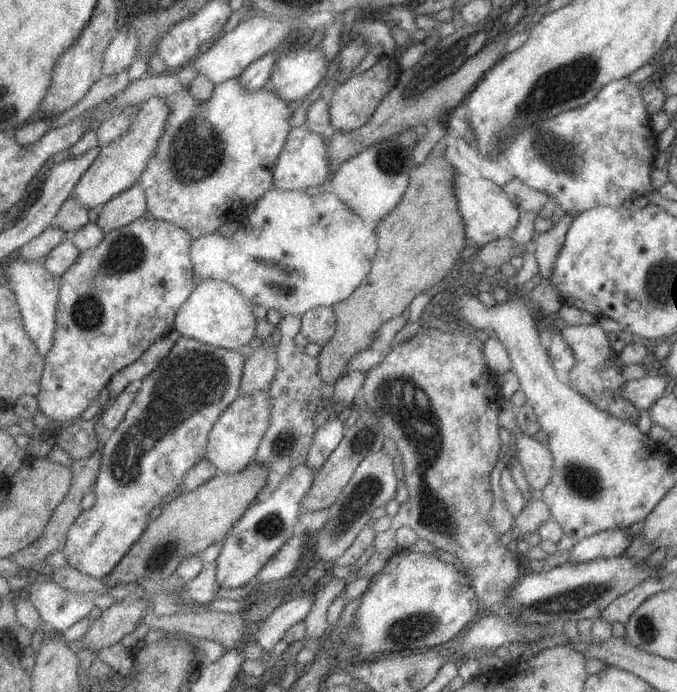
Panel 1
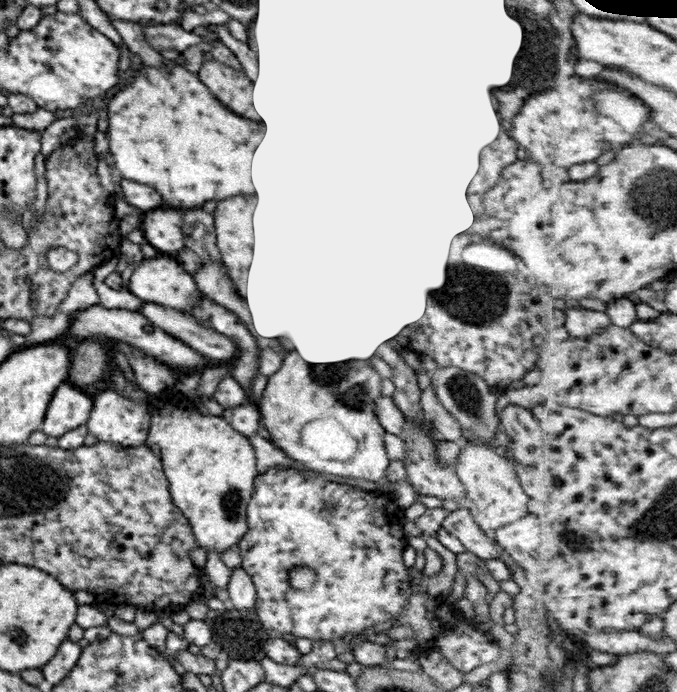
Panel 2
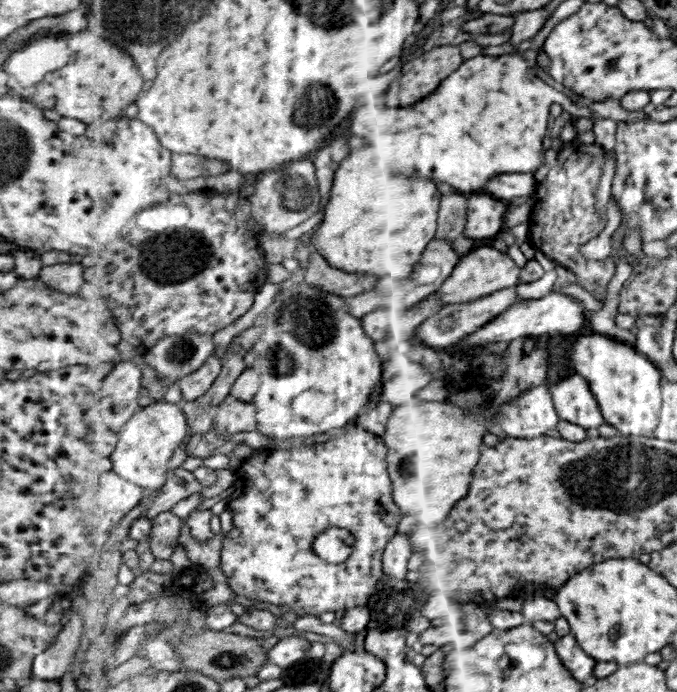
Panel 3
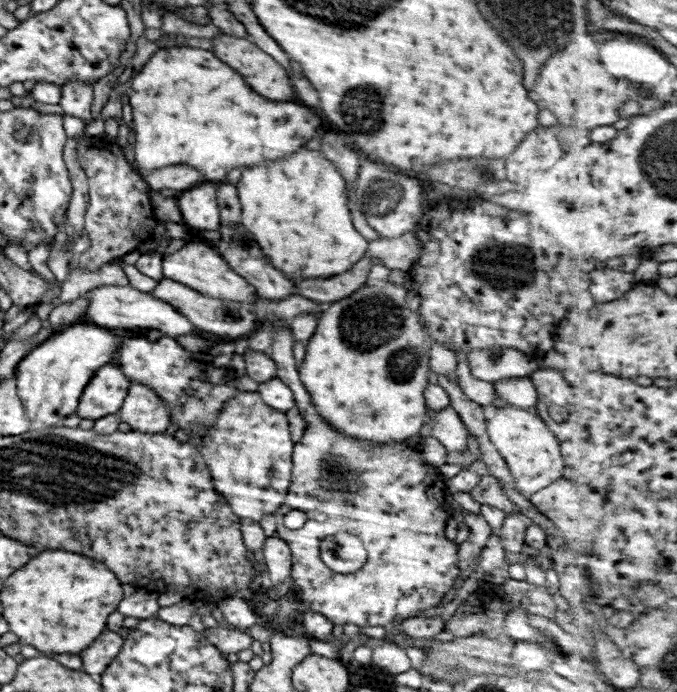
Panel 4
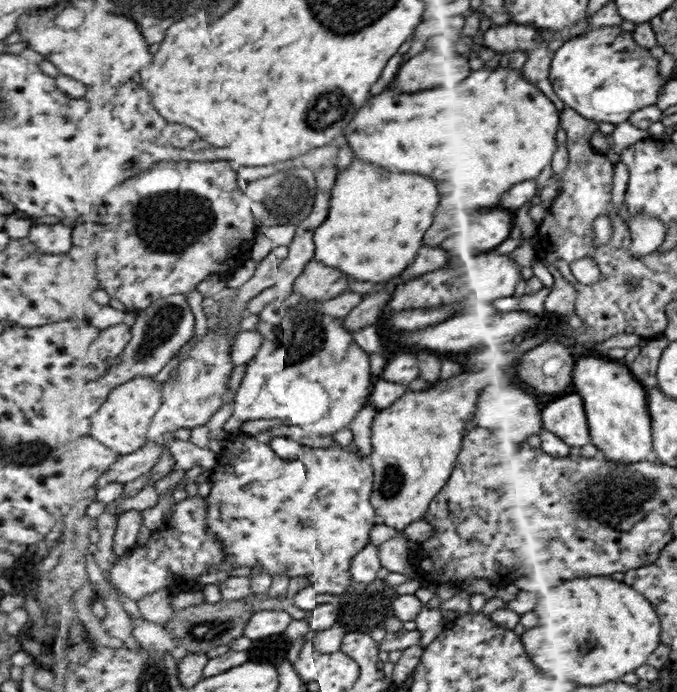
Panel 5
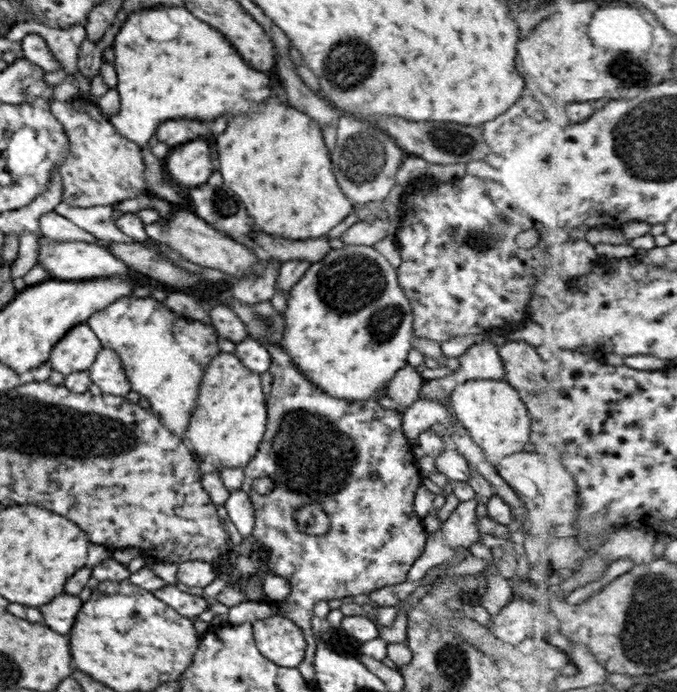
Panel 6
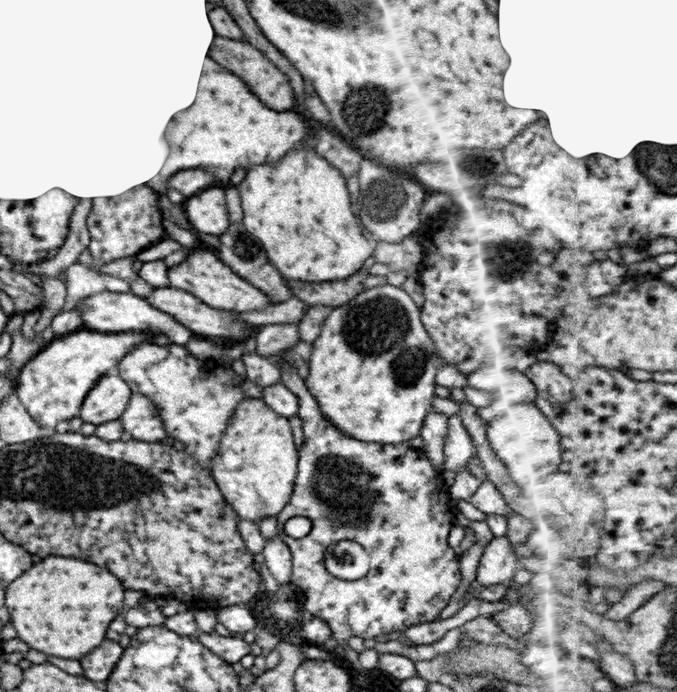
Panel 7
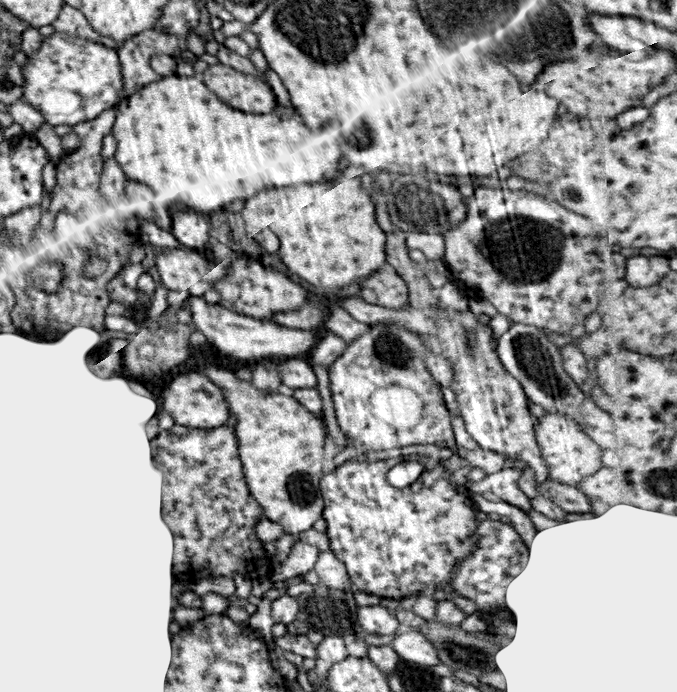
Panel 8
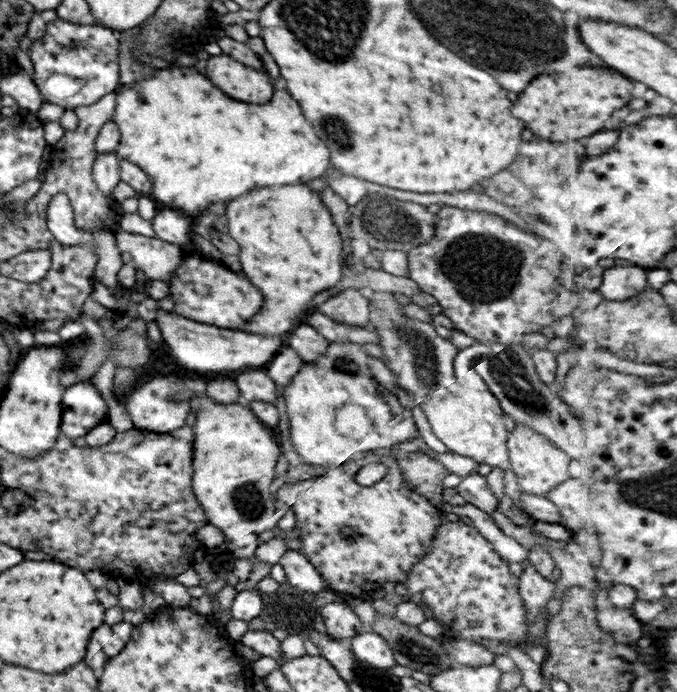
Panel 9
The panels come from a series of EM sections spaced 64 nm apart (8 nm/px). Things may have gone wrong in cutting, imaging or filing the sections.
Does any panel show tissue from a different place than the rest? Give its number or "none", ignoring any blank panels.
1

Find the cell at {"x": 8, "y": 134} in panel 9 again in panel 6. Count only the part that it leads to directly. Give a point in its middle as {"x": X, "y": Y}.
{"x": 0, "y": 156}

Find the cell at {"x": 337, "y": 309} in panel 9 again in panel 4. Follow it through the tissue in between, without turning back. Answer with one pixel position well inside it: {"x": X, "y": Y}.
{"x": 332, "y": 290}

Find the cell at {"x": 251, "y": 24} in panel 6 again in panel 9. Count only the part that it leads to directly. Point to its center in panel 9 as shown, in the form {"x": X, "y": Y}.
{"x": 246, "y": 84}

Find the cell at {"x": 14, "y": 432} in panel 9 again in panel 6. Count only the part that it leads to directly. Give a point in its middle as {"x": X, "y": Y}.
{"x": 22, "y": 335}

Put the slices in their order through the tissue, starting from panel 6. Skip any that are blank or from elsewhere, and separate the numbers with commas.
6, 7, 4, 3, 2, 5, 8, 9

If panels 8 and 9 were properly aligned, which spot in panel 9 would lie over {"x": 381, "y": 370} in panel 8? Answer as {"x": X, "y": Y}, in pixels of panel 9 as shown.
{"x": 338, "y": 382}

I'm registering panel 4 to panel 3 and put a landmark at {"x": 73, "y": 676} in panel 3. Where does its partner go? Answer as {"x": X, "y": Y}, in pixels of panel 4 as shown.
{"x": 602, "y": 683}

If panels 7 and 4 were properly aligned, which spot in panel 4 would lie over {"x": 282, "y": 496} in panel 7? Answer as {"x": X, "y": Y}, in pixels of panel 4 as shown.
{"x": 280, "y": 490}

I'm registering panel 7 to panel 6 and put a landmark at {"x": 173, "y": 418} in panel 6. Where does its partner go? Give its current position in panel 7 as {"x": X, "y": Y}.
{"x": 206, "y": 463}

